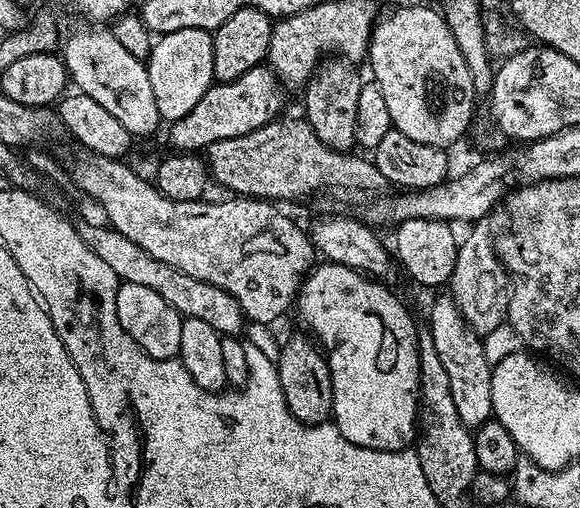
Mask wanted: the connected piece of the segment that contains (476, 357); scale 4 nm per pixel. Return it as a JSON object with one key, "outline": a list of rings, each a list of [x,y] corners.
{"outline":[[[442,293],[430,307],[430,327],[428,333],[432,337],[432,345],[436,345],[436,353],[444,370],[448,373],[452,401],[456,404],[456,414],[468,428],[479,427],[492,418],[492,364],[484,357],[484,345],[479,335],[464,321],[460,309],[454,304],[449,294]]]}

